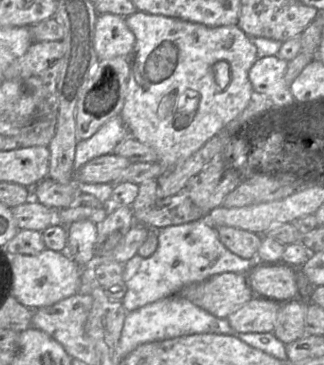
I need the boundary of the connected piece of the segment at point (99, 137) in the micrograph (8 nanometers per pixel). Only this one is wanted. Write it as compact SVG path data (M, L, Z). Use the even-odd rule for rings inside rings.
M120 116L109 119L90 138L77 142L74 172L96 157L113 153L117 144L128 136L129 131Z

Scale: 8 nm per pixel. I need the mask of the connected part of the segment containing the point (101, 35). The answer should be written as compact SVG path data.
M113 14L98 16L94 48L99 60L127 57L132 52L135 41L135 35L127 26L125 17Z

